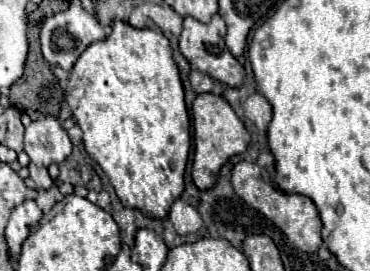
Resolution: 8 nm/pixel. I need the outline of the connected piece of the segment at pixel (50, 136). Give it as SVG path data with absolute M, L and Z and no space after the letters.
M42 116L26 128L24 152L36 166L60 164L72 154L66 130L52 116Z

